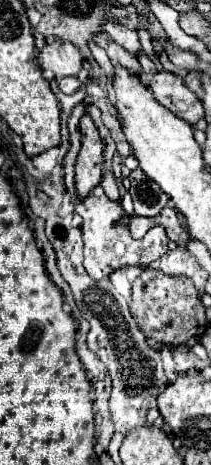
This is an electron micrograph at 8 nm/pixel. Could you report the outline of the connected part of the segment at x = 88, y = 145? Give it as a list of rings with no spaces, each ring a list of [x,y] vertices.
[[[84,115],[80,121],[80,133],[82,133],[82,149],[76,163],[76,195],[78,199],[86,199],[94,187],[100,185],[102,179],[102,153],[104,153],[104,141],[98,135],[96,125],[92,123],[90,115]]]

